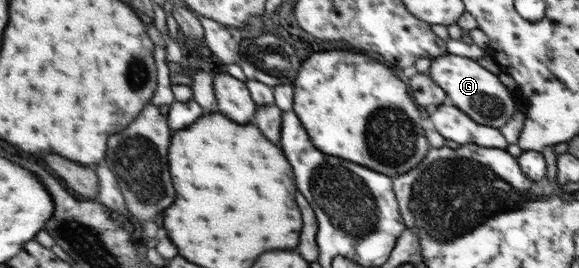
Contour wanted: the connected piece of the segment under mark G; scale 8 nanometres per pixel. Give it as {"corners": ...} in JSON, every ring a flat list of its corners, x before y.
{"corners":[[445,53,430,59,427,74,447,94,451,104,456,105,461,112,467,113,477,124,499,129,513,114,515,106,507,96,505,86,497,79,497,75,487,72,473,59]]}

